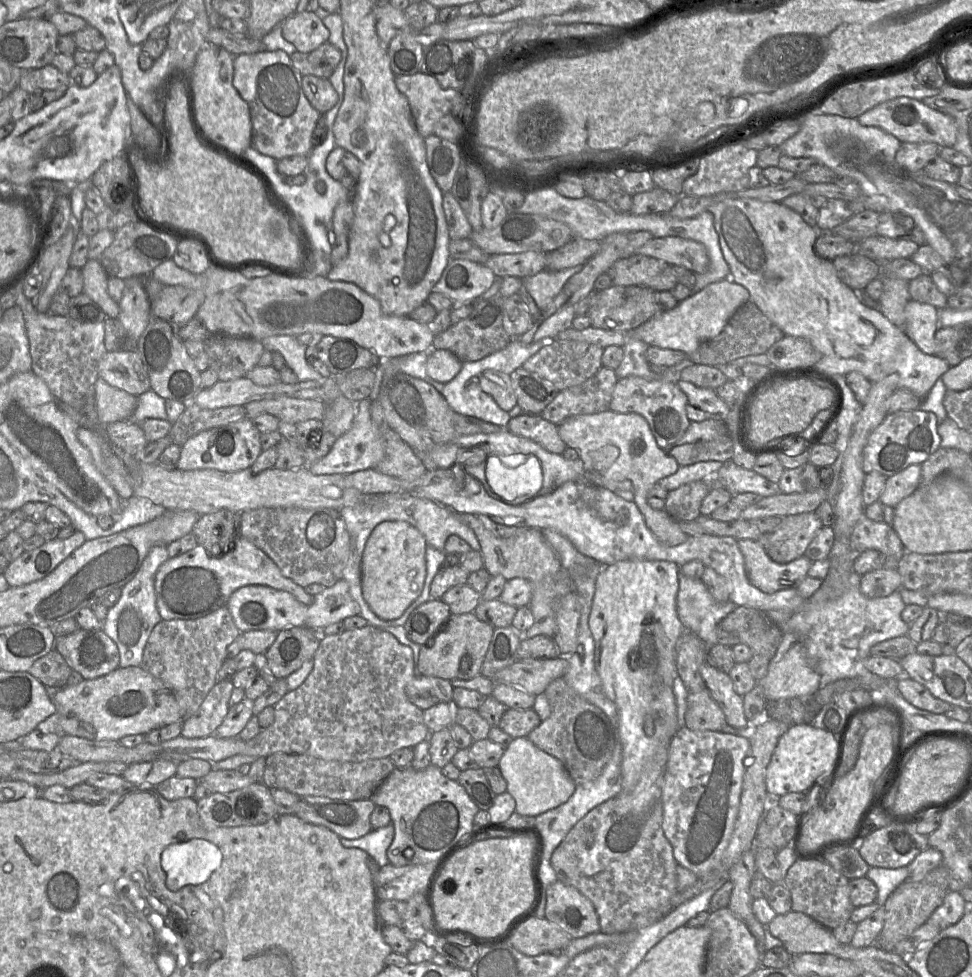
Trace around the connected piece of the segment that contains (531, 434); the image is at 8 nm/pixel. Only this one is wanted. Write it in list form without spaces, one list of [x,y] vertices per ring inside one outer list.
[[[522,413],[511,418],[506,429],[515,435],[536,442],[551,453],[562,454],[567,447],[559,436],[557,425],[540,415]]]

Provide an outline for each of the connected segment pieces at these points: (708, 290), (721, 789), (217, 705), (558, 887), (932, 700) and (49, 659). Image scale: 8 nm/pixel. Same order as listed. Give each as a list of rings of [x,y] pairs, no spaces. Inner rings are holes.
[[[731,278],[723,279],[706,285],[703,289],[680,301],[675,308],[657,313],[639,327],[625,334],[632,334],[633,337],[649,346],[679,350],[688,356],[702,342],[716,337],[736,310],[749,299],[750,294],[745,287]]]
[[[680,727],[669,743],[661,797],[662,828],[677,863],[698,878],[704,877],[719,865],[729,845],[739,810],[744,760],[749,755],[750,743],[746,737],[719,731],[692,731]]]
[[[231,679],[217,681],[199,709],[184,718],[180,736],[185,738],[212,736],[227,715],[233,689]]]
[[[560,880],[546,889],[545,917],[572,938],[600,932],[599,917],[593,903],[573,886]]]
[[[906,676],[895,680],[895,688],[911,705],[934,714],[944,714],[951,705],[936,698],[923,685]]]
[[[52,649],[48,654],[36,660],[29,670],[29,673],[46,687],[56,688],[66,686],[71,672],[71,667],[56,649]]]

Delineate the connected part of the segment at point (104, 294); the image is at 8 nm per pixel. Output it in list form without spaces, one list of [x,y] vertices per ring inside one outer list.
[[[88,260],[81,268],[81,271],[84,279],[83,293],[96,302],[107,317],[118,319],[119,304],[108,294],[107,283],[109,276],[100,261]]]

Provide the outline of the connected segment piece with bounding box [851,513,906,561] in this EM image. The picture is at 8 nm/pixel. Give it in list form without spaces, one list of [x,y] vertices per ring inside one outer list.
[[[863,513],[857,521],[852,534],[851,544],[855,553],[875,549],[899,559],[906,552],[901,540],[891,525],[874,522]]]

